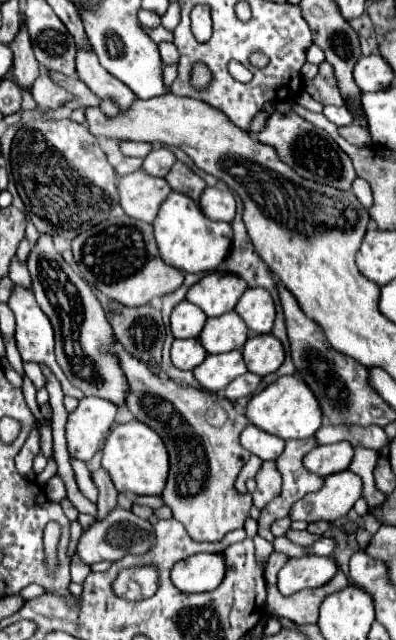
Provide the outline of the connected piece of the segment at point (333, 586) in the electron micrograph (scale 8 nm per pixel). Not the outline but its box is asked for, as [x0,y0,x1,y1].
[266,570,348,624]

